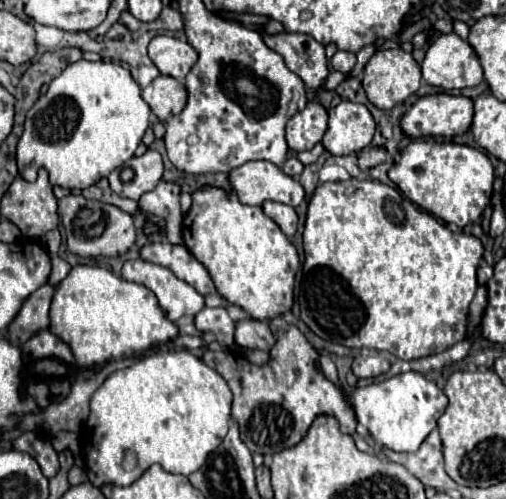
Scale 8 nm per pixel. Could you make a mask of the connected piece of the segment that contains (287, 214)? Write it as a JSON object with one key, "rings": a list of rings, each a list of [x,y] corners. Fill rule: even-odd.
{"rings":[[[267,201],[261,207],[263,207],[265,215],[269,215],[281,227],[281,231],[287,237],[293,237],[297,233],[297,221],[299,221],[299,217],[297,217],[297,213],[295,213],[293,207],[283,205],[283,203],[275,203],[275,201]]]}

